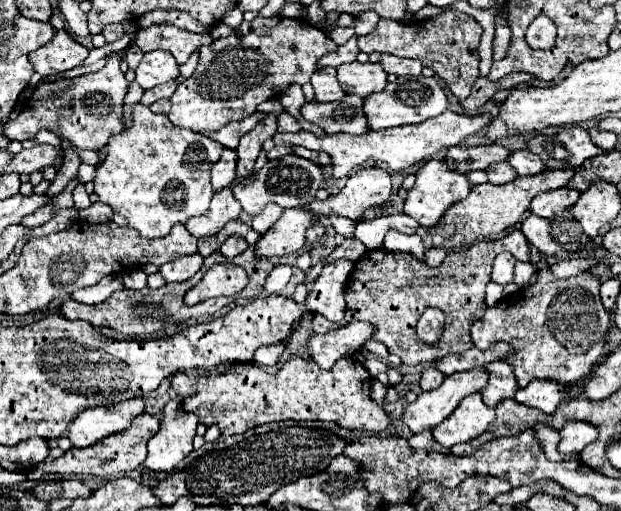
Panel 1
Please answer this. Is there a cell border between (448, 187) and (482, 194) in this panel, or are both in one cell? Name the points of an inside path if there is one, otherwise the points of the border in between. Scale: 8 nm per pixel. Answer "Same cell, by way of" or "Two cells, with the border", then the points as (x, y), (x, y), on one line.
Two cells, with the border (420, 226), (434, 227), (440, 224), (445, 213), (455, 203), (460, 203), (463, 199), (466, 199), (474, 186)

